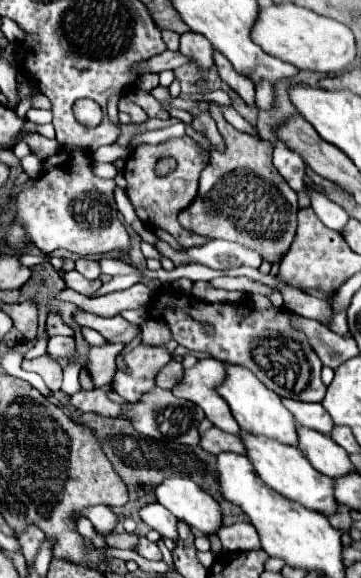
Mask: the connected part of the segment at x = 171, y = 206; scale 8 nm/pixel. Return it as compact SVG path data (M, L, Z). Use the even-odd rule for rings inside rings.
M181 137L181 139L169 139L165 143L159 145L149 145L149 143L141 143L133 149L133 153L129 155L123 175L127 179L127 197L135 207L137 217L145 223L145 225L153 225L153 227L161 227L165 231L169 231L179 245L185 247L193 247L193 245L203 245L209 239L203 239L187 229L183 229L177 223L177 213L181 209L185 209L197 195L197 183L199 183L199 175L201 171L209 165L209 151L205 151L197 141L193 141L191 137ZM163 157L173 157L177 161L177 167L169 173L169 175L157 175L155 173L155 165L159 159Z

